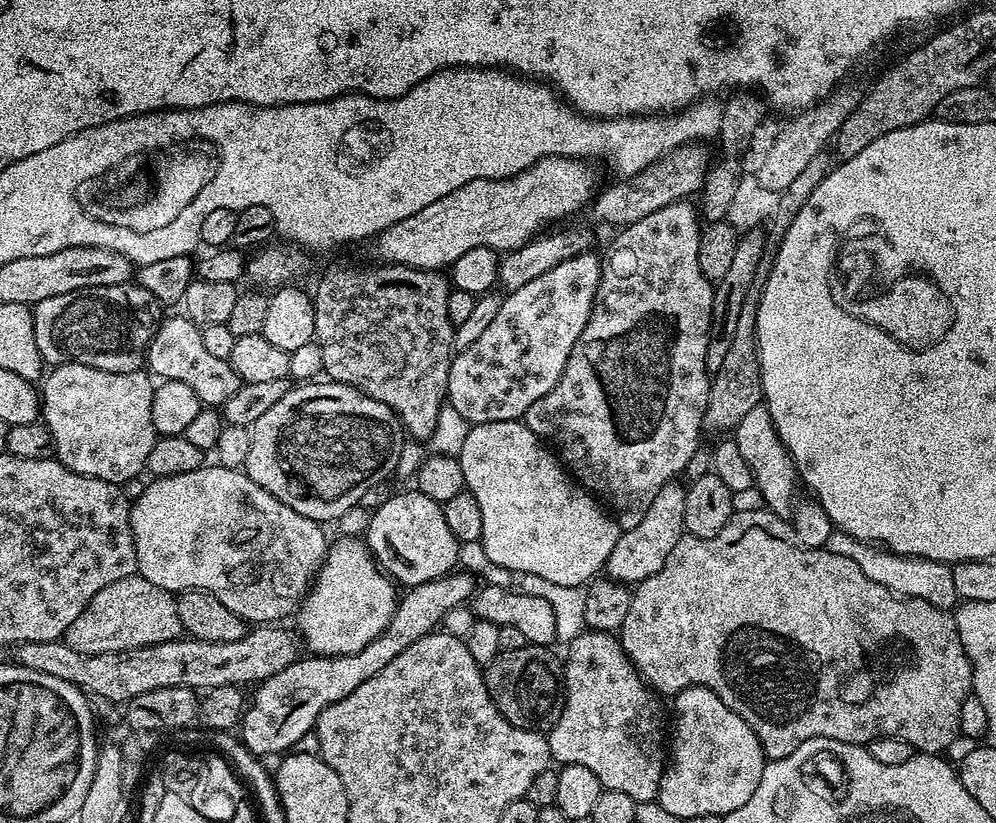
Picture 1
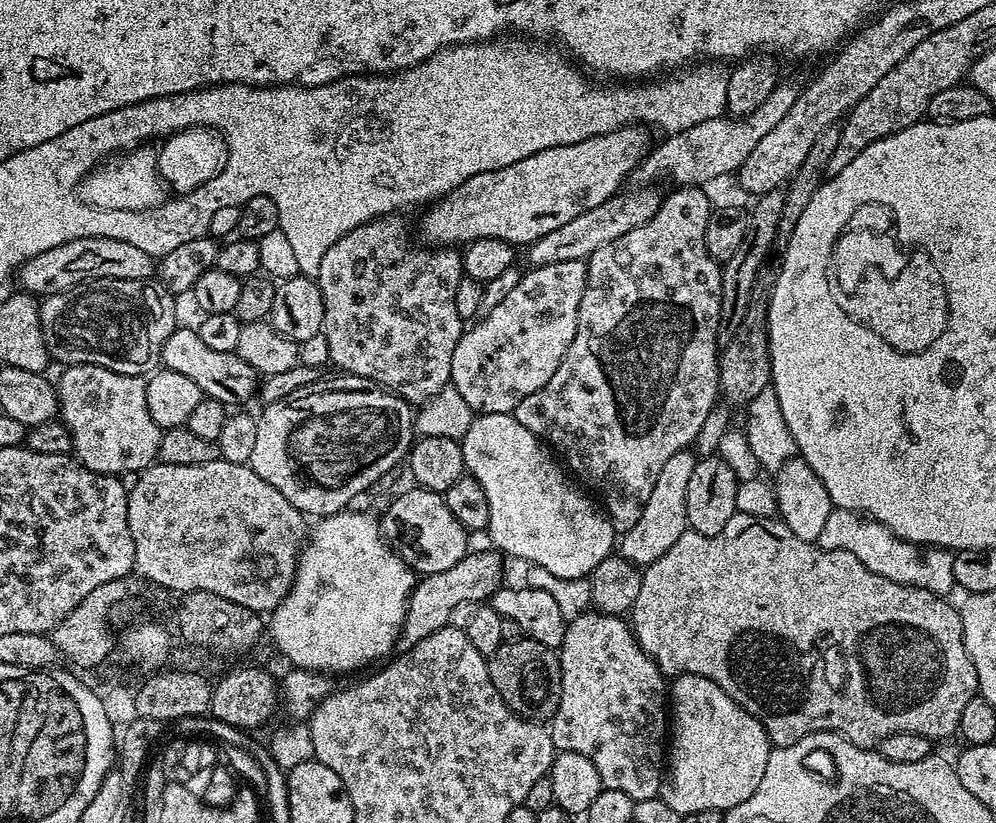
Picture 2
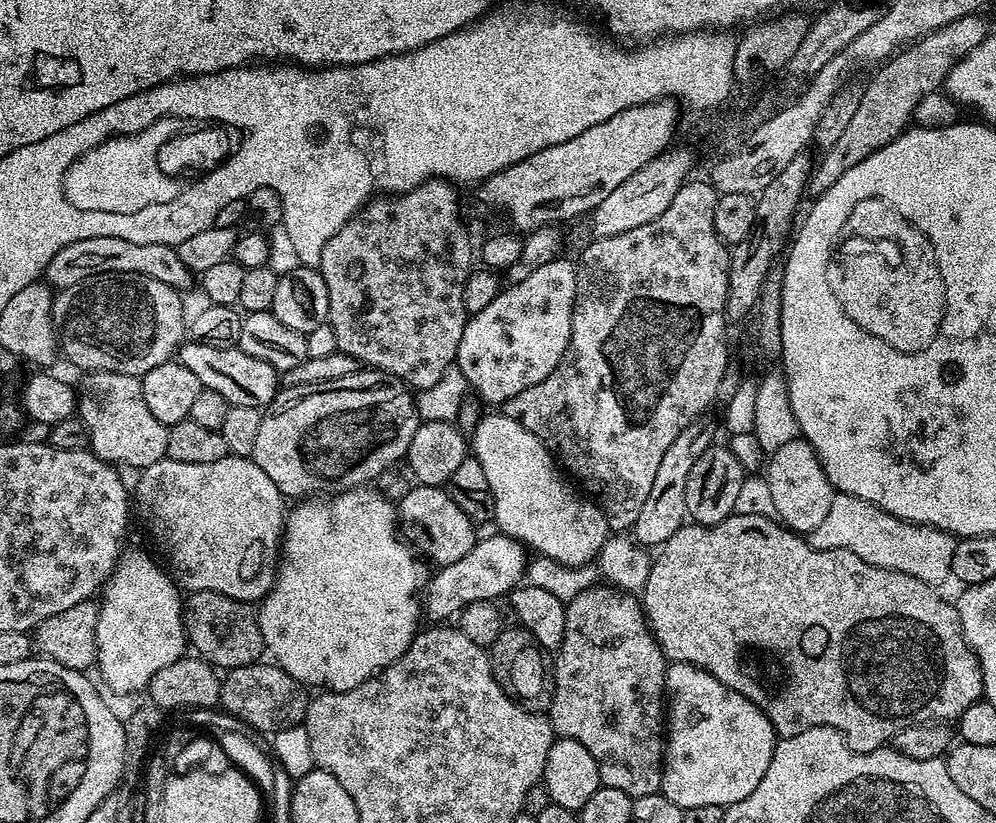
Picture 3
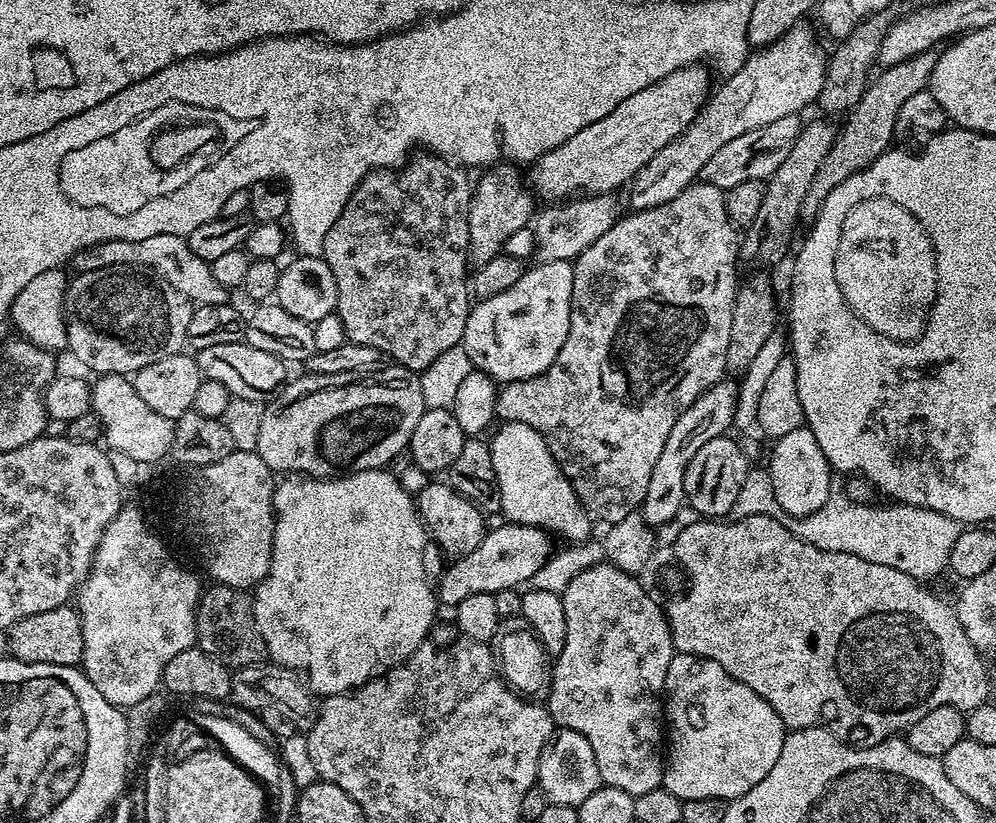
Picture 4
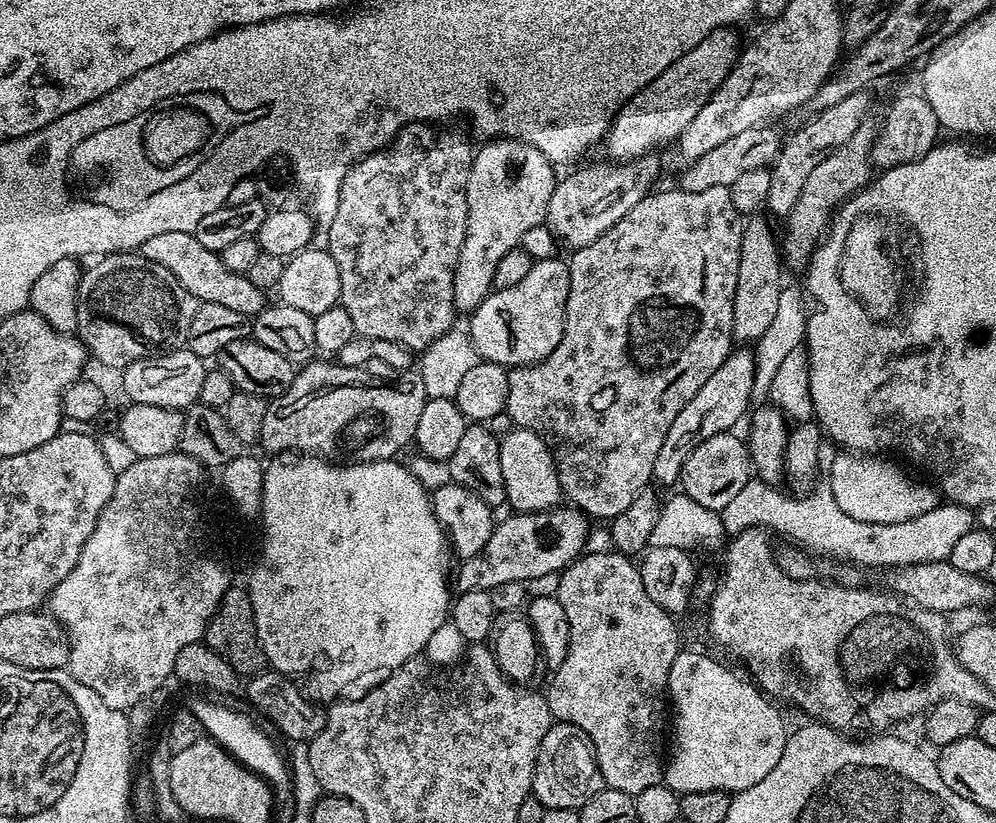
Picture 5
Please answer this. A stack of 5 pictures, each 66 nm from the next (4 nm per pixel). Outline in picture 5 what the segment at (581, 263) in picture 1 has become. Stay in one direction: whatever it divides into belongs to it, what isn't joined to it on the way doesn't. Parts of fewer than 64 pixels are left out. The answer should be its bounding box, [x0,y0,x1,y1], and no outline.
[466,258,570,370]

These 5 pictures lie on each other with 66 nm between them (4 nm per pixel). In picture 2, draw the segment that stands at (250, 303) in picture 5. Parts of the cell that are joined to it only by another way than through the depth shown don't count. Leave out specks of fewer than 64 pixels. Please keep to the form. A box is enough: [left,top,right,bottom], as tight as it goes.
[18,238,154,298]

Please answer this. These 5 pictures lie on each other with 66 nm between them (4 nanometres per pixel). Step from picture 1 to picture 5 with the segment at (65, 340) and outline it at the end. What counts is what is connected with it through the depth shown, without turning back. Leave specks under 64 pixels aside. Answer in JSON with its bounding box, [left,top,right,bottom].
[75,251,198,370]

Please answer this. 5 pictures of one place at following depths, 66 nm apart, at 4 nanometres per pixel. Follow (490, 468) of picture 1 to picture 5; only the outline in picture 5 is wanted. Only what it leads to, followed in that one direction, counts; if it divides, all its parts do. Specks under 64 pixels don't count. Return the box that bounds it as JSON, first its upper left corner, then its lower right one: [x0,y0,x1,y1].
[500,427,562,512]

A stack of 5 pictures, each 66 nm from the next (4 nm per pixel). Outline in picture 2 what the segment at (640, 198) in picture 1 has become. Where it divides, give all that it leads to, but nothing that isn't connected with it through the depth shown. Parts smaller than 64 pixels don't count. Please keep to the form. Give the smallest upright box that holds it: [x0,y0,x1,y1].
[632,80,801,186]

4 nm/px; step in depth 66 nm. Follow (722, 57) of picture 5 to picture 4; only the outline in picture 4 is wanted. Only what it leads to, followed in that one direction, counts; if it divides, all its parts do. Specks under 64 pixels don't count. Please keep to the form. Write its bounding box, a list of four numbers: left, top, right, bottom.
[534,62,710,202]

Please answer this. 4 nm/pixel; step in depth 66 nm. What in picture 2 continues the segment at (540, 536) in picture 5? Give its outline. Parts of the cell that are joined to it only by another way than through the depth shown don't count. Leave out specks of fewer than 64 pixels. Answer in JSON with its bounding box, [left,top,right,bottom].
[395,551,505,653]

